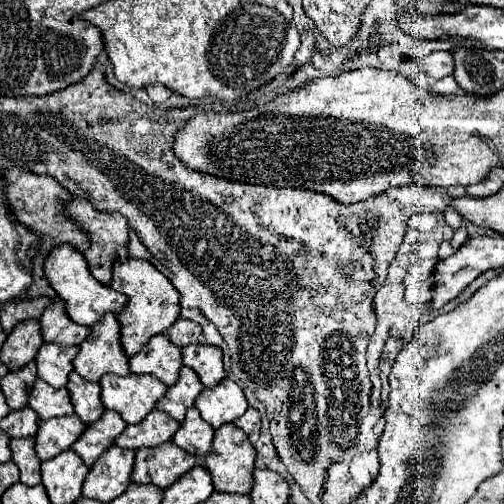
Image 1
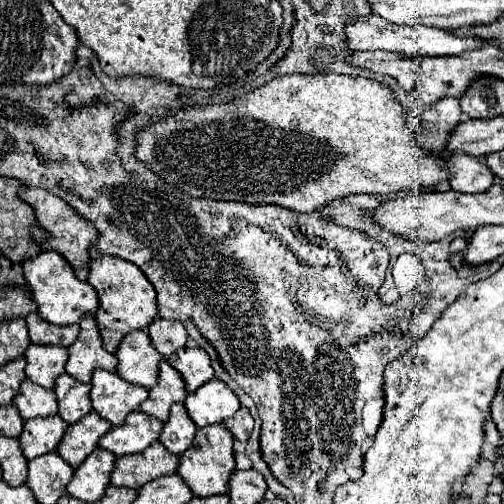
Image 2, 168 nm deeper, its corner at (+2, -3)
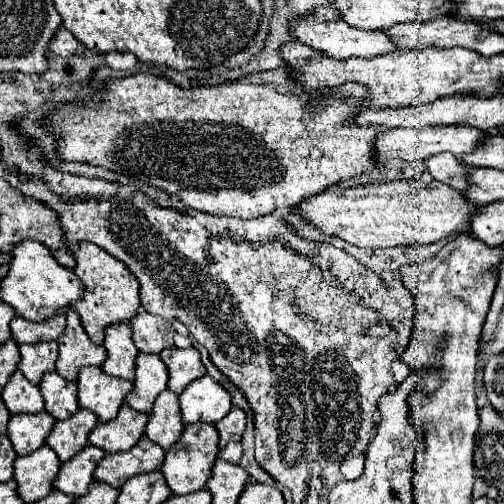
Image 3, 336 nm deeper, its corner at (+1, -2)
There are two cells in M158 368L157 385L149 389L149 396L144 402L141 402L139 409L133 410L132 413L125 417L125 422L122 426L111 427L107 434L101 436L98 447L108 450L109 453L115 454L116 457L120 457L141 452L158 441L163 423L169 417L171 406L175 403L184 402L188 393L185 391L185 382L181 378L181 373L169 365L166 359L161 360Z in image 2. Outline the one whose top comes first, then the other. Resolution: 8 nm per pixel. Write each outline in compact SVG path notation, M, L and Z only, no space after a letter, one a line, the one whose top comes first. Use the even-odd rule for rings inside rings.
M166 359L161 360L158 368L157 385L149 389L149 396L141 402L138 410L165 423L171 406L184 402L188 392L185 391L181 373L169 365Z
M133 410L125 417L122 426L111 427L107 434L99 438L98 447L116 457L141 452L158 441L162 428L161 420L141 410Z

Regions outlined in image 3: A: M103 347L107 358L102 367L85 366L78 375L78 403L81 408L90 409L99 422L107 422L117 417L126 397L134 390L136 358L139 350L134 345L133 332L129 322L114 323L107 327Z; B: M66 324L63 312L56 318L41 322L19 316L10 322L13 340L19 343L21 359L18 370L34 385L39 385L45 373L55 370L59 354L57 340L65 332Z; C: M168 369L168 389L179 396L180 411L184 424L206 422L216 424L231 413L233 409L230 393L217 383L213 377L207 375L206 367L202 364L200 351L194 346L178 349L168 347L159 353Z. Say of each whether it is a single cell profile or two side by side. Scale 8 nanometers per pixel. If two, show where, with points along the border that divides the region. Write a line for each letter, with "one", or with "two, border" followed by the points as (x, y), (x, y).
A: two, border (102, 367), (104, 371), (112, 376), (126, 378), (133, 382)
B: two, border (56, 341), (43, 340), (19, 344)
C: two, border (206, 374), (194, 379), (178, 395)

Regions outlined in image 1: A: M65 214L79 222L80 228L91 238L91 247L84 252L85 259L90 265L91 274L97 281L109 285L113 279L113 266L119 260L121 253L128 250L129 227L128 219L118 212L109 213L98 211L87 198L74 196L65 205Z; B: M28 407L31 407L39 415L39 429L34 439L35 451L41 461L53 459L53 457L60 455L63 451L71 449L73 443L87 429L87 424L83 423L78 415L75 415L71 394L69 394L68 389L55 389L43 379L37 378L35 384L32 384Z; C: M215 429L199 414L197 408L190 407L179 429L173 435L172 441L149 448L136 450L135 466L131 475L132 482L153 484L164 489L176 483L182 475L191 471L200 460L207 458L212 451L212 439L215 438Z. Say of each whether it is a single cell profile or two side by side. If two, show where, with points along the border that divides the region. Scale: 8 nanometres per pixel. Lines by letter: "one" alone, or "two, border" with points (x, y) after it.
A: one
B: two, border (74, 414), (57, 416), (40, 420)
C: two, border (171, 442), (190, 452), (199, 460)

